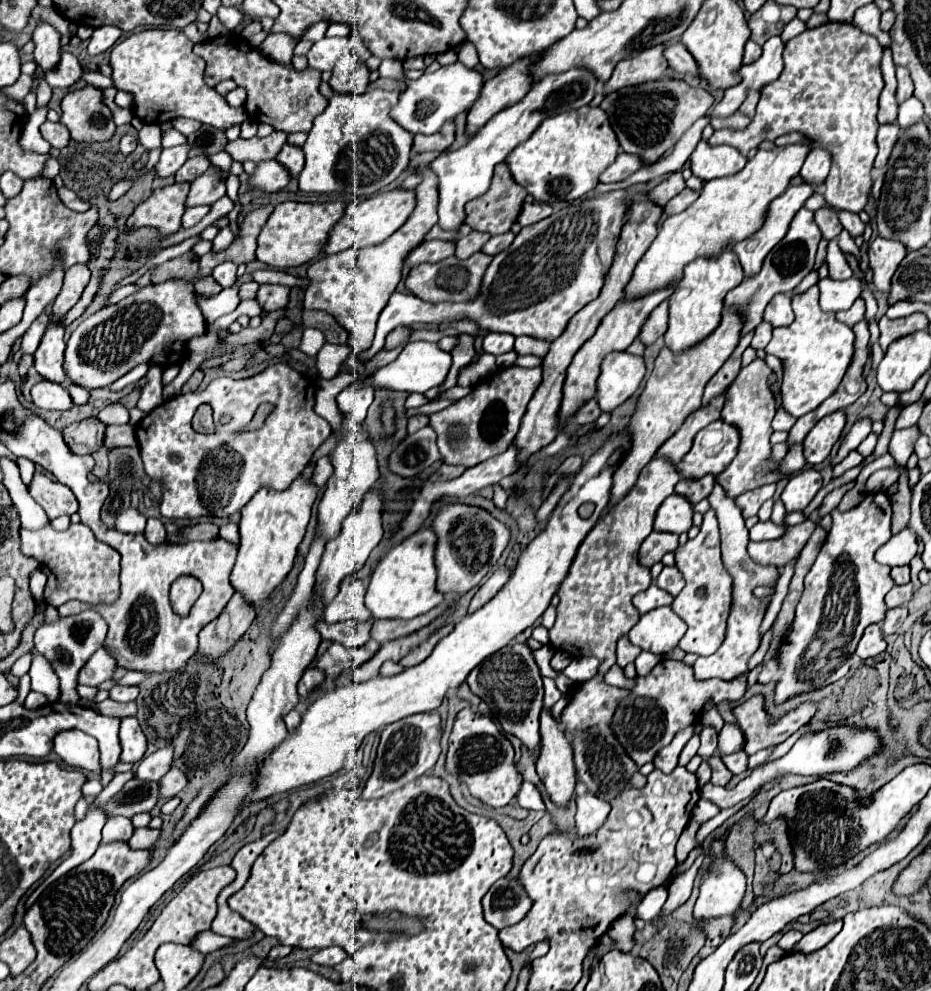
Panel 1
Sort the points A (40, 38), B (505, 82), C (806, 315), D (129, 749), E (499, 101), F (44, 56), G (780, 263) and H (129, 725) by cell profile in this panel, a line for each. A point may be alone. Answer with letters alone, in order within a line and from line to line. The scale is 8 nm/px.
A F
B E
C
D H
G

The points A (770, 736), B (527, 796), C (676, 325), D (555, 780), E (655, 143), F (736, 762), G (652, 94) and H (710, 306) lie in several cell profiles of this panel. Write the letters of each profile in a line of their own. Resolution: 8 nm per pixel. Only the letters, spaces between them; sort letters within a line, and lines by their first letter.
A
B
C H
D
E G
F

